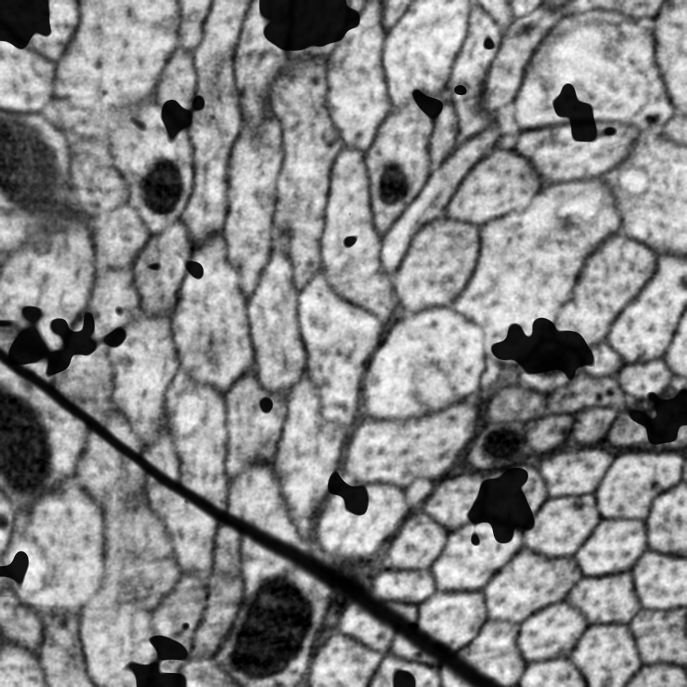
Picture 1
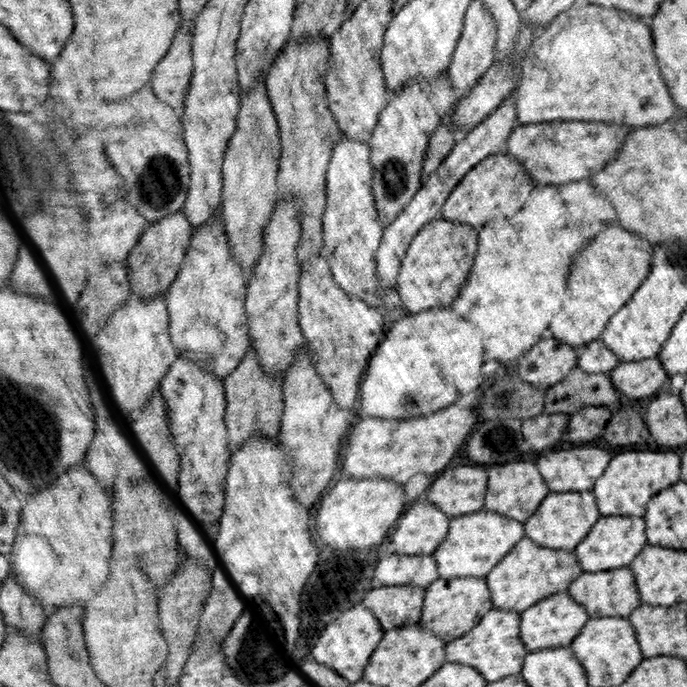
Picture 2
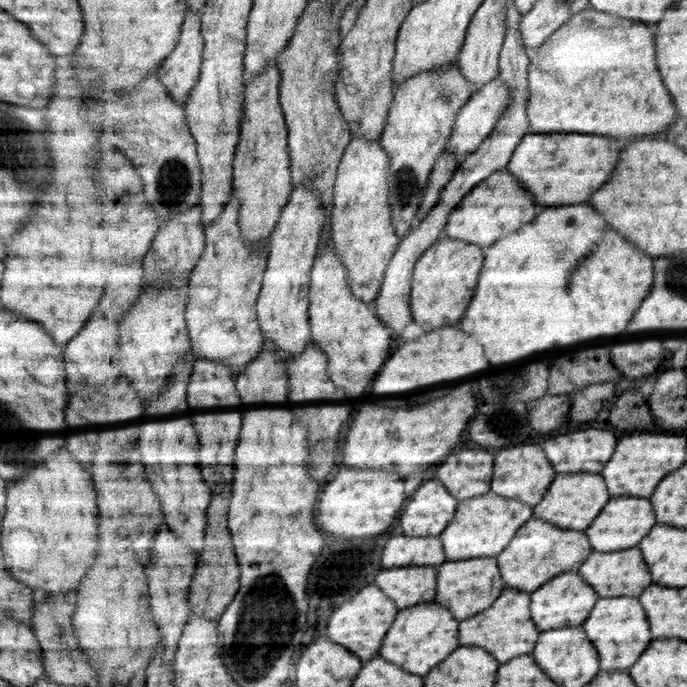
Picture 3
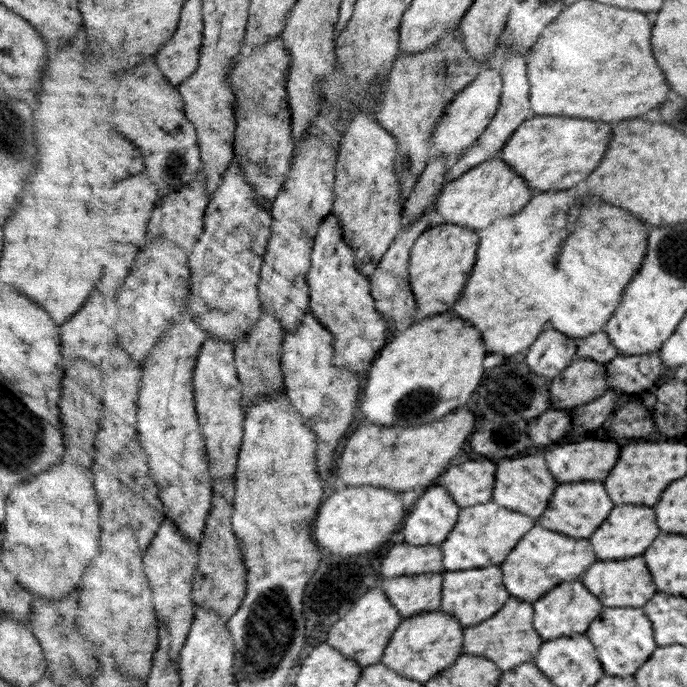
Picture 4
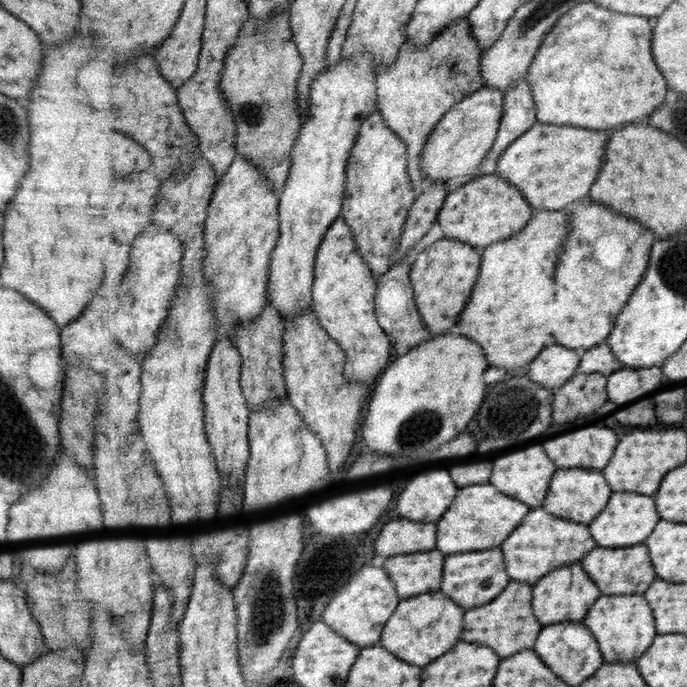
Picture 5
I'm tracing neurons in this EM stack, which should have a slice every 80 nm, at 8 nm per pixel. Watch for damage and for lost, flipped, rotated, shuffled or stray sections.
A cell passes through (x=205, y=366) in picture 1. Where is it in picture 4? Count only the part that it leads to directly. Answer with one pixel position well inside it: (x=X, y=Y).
(x=227, y=265)

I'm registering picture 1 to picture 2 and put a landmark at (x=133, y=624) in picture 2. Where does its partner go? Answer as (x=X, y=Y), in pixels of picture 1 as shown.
(x=128, y=625)

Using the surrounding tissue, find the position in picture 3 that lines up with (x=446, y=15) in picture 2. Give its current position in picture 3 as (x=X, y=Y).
(x=453, y=21)

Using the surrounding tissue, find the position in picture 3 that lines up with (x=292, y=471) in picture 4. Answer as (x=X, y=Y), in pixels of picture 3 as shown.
(x=291, y=460)

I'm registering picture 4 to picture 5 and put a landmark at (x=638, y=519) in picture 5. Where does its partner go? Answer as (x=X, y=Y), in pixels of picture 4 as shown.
(x=640, y=529)

